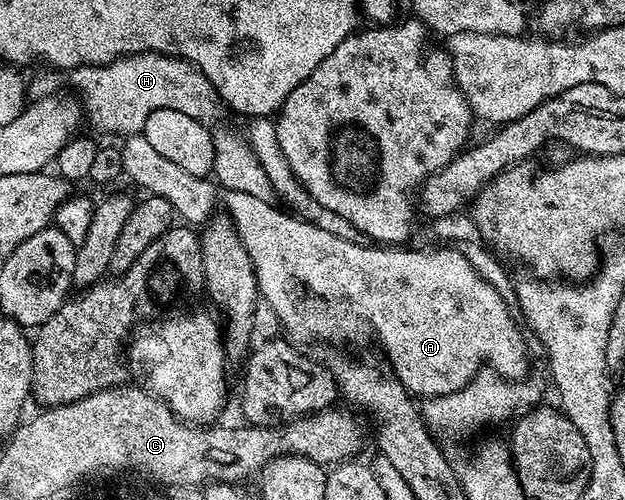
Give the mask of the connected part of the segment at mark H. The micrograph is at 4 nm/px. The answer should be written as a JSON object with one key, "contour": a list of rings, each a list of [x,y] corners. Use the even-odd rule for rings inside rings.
{"contour":[[[127,54],[105,65],[79,68],[73,71],[72,78],[82,89],[88,122],[90,118],[91,124],[106,134],[141,135],[148,116],[161,110],[184,112],[192,120],[209,123],[220,107],[214,85],[192,63],[168,54]]]}

